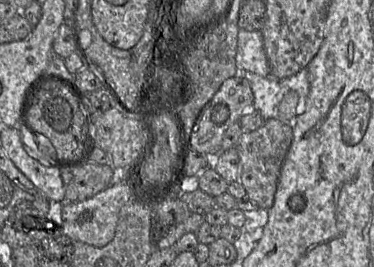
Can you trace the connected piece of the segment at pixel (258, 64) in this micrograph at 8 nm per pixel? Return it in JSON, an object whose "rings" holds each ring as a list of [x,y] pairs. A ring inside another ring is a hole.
{"rings":[[[239,28],[236,65],[238,70],[246,70],[260,76],[270,76],[261,30],[247,31]]]}

